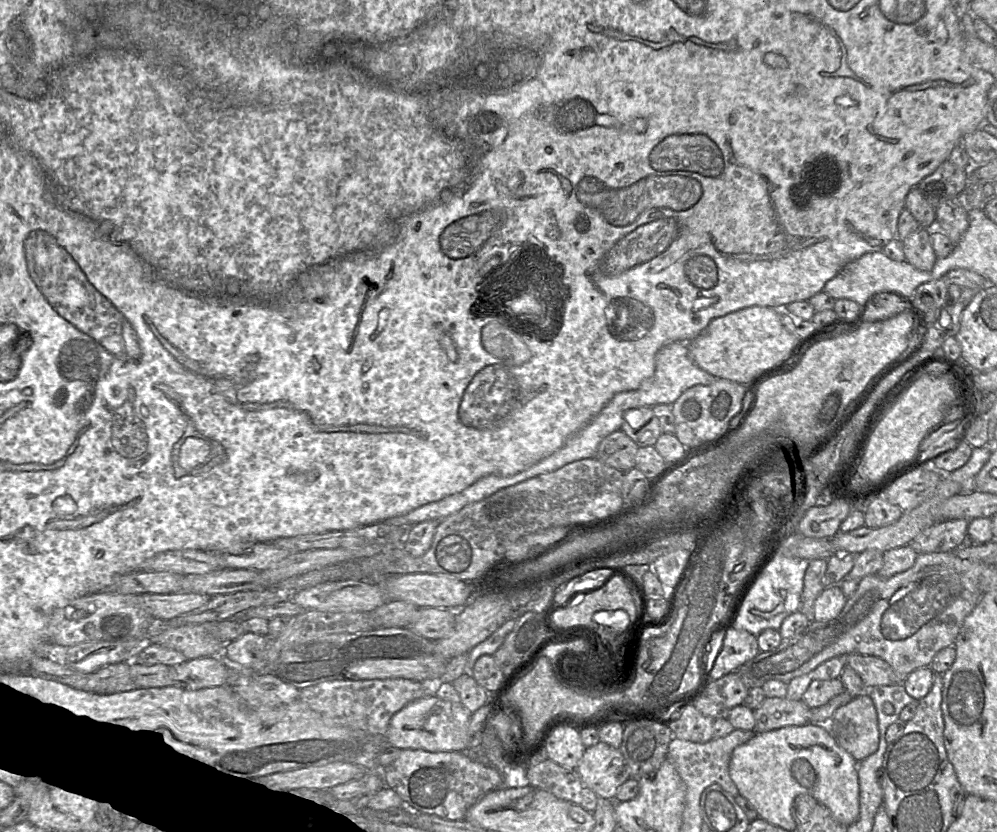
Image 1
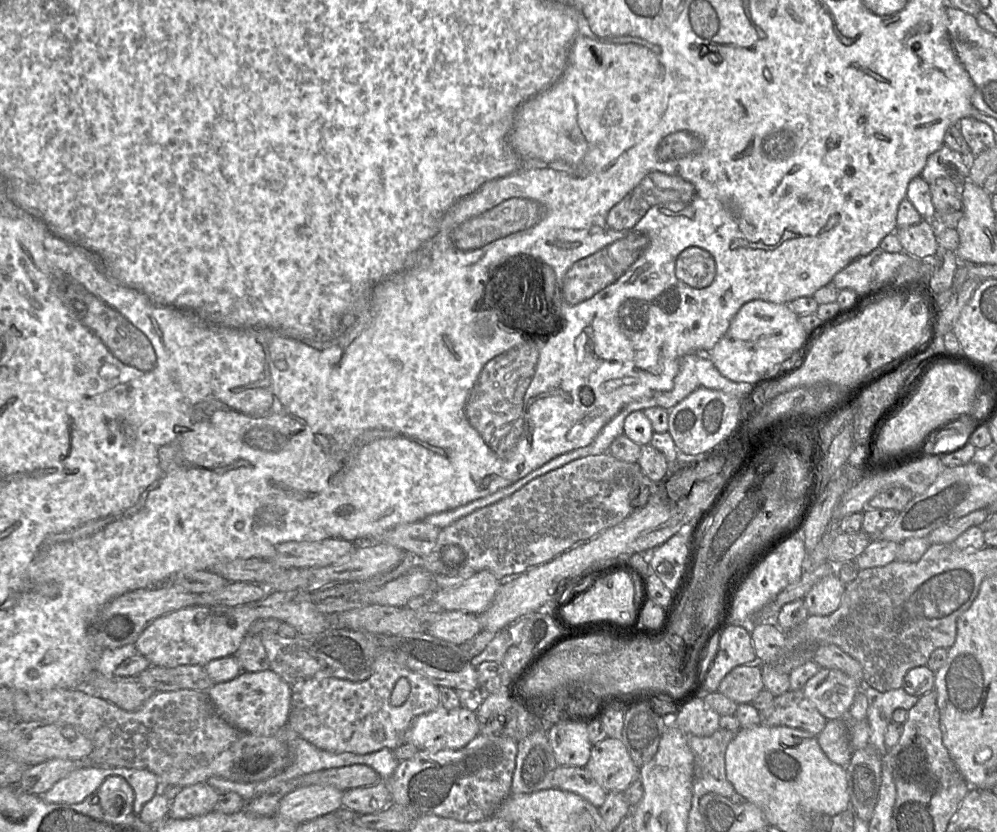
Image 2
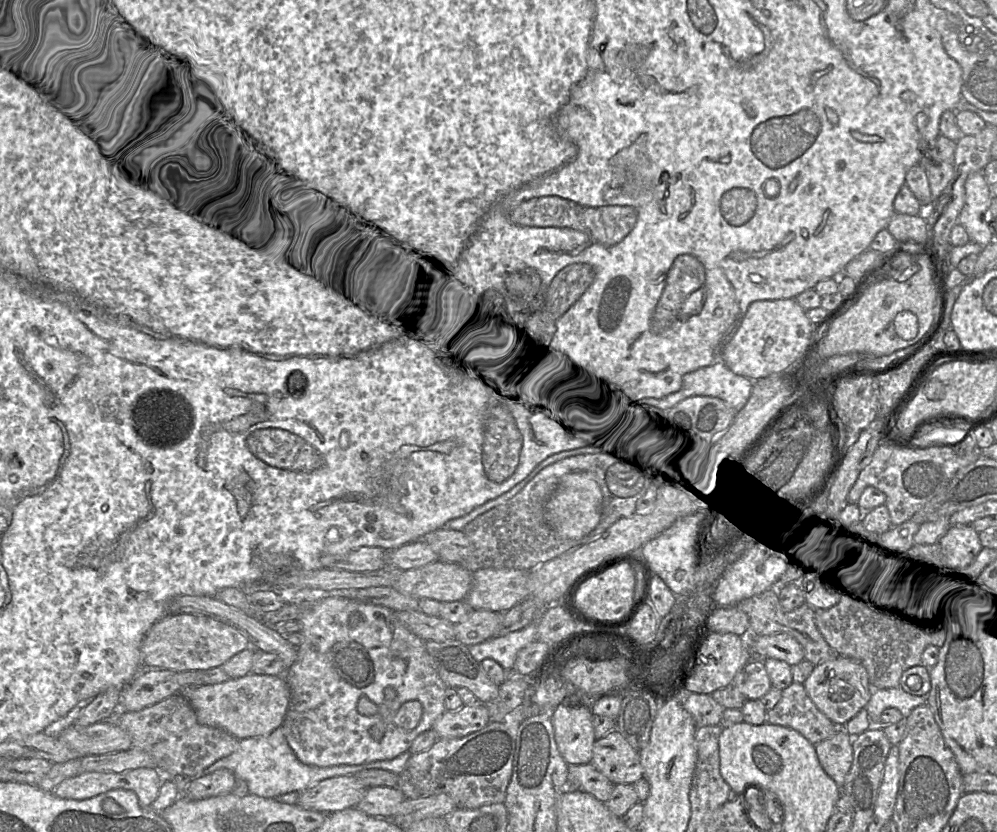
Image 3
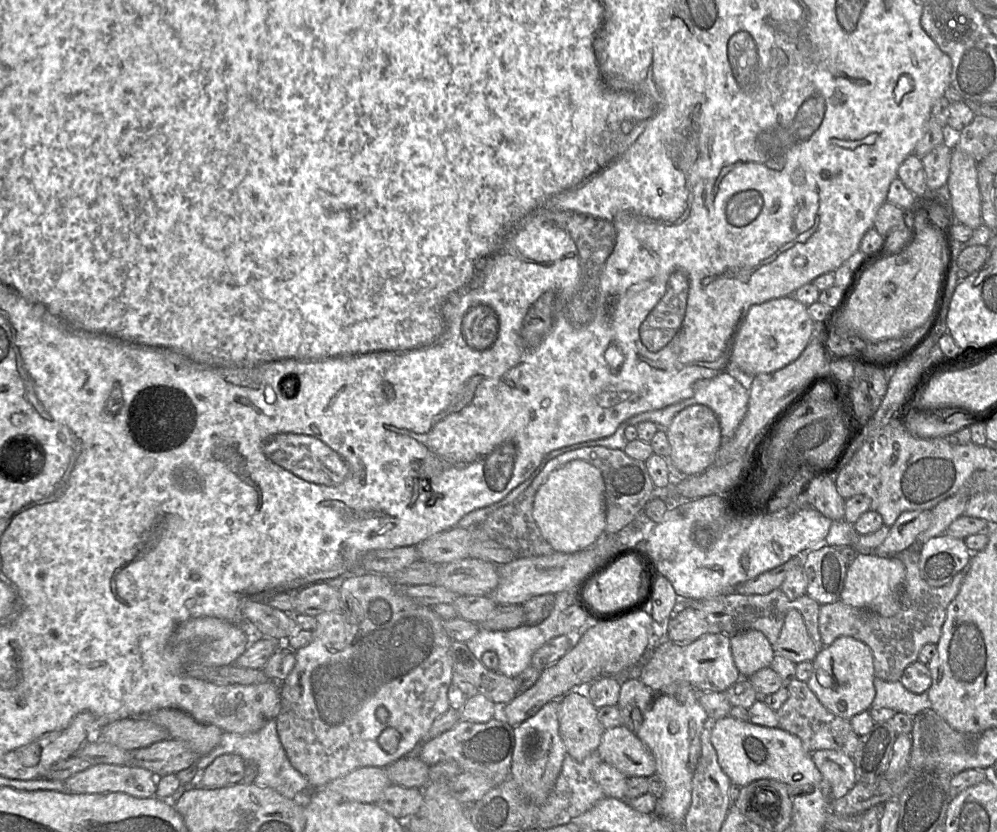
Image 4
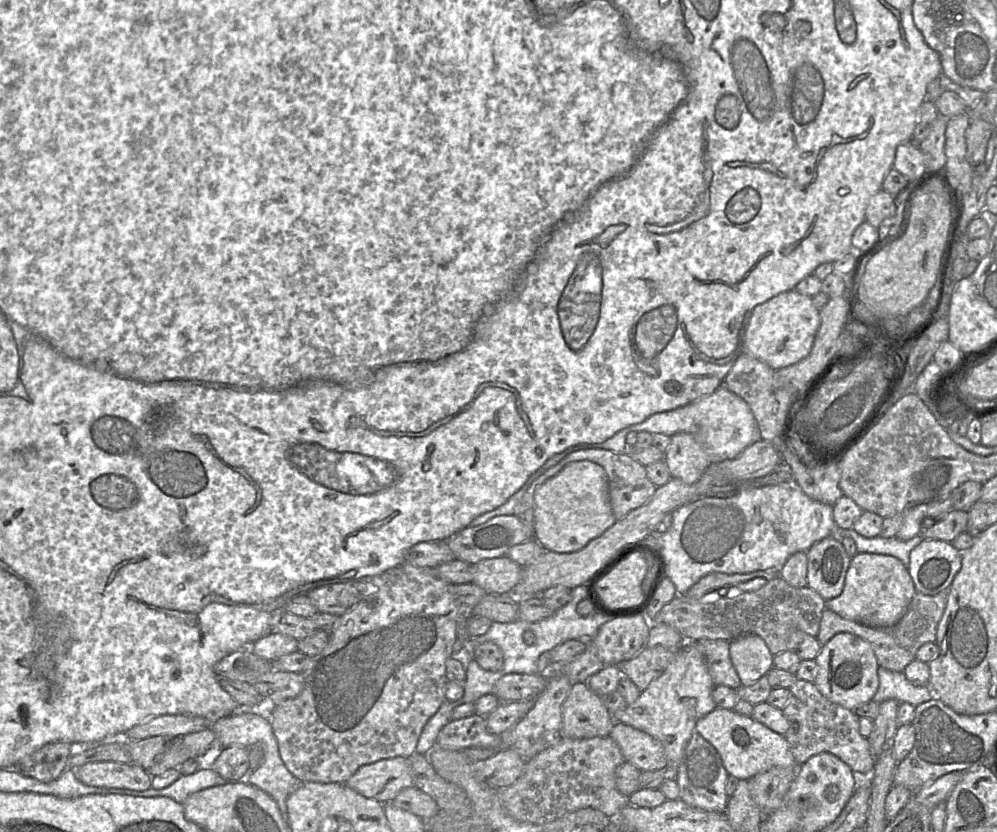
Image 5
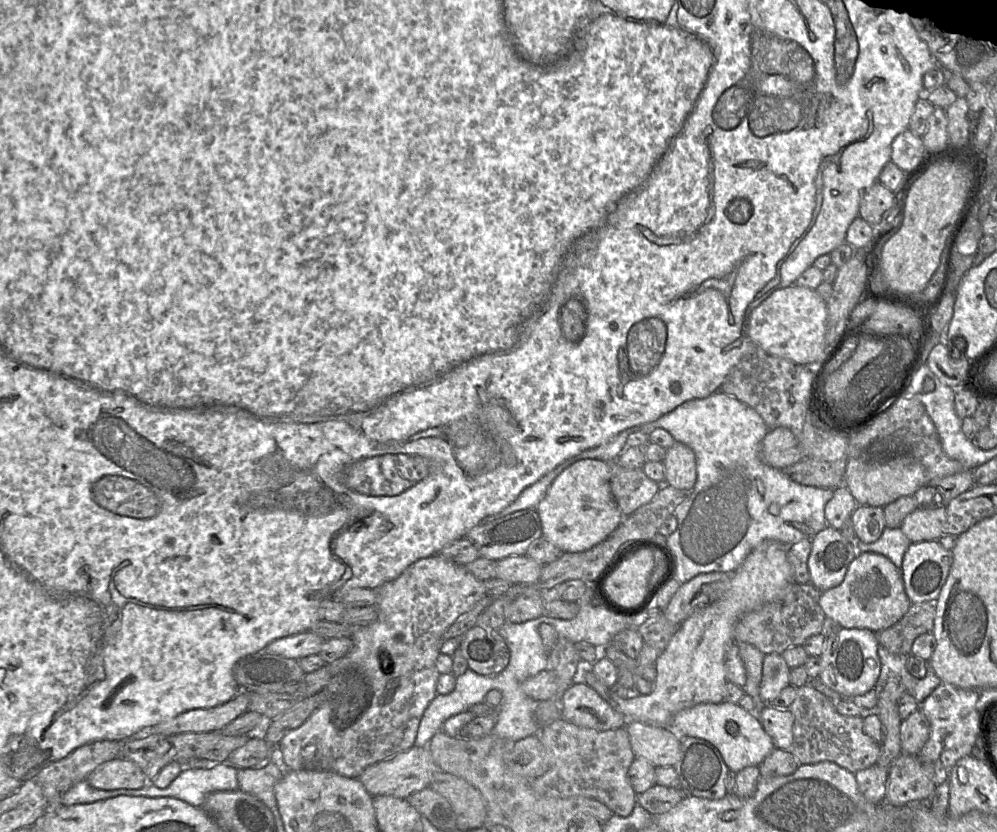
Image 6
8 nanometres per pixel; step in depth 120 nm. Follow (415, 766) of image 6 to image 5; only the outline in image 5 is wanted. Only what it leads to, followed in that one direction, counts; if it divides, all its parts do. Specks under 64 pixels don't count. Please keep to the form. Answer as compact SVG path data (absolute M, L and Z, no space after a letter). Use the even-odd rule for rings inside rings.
M395 757L359 767L345 784L365 797L385 804L401 790L413 787L413 780L407 757Z

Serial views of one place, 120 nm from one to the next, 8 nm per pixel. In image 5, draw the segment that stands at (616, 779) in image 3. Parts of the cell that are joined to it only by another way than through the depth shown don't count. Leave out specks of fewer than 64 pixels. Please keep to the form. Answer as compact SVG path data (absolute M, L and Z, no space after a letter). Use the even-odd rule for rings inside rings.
M615 722L609 737L618 745L625 762L632 764L641 772L668 768L663 745L649 734L630 725Z

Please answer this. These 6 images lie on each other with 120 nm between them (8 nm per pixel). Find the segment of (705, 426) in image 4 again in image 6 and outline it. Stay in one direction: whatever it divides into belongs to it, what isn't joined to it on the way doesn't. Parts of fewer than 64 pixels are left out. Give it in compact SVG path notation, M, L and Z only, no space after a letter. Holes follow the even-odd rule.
M674 441L663 460L665 485L679 490L692 491L697 479L694 451L687 445Z

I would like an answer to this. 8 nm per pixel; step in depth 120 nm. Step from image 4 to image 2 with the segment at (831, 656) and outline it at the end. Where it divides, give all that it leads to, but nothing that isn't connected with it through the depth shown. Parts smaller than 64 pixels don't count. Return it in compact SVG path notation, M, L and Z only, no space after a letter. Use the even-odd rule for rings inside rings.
M821 668L803 688L805 697L827 719L847 717L860 684L836 669Z

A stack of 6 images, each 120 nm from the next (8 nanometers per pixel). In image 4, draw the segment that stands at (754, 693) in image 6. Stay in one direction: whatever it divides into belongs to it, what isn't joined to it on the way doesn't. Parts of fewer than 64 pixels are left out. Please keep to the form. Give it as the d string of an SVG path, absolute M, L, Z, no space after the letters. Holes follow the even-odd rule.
M746 630L730 638L733 660L741 677L749 678L755 672L770 667L775 653L762 632Z

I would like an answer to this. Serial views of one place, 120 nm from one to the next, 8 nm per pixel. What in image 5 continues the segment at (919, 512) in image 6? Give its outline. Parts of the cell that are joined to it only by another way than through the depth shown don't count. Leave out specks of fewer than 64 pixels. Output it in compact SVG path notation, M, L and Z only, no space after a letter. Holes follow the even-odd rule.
M951 510L937 520L926 522L919 535L923 539L937 539L950 543L959 534L966 532L967 525L967 511Z

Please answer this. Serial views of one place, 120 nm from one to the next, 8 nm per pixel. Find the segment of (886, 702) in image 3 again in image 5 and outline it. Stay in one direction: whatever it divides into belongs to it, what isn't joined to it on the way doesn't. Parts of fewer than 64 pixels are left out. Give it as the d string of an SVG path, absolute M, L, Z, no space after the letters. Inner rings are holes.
M879 666L878 678L879 686L872 699L877 704L894 699L899 703L907 702L916 707L933 698L928 684L915 686L908 681L903 672L890 671Z

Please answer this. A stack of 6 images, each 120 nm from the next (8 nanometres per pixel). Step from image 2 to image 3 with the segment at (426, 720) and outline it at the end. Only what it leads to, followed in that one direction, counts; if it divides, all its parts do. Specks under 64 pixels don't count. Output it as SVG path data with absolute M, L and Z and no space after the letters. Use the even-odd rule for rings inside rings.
M486 704L463 705L456 711L445 711L433 724L439 738L461 738L481 730L490 723Z

